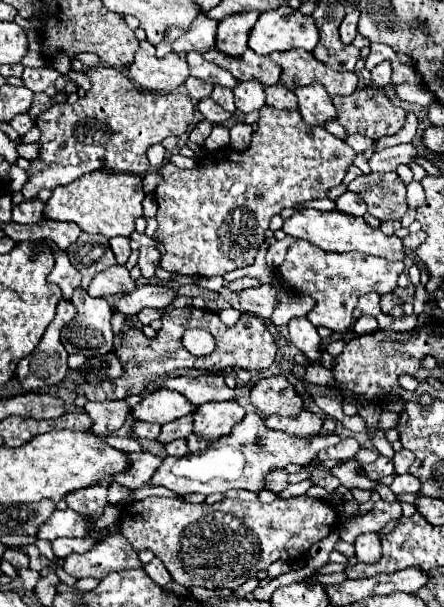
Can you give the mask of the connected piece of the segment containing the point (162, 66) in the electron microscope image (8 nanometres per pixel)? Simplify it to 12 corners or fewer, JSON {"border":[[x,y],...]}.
{"border":[[143,40],[129,64],[135,84],[175,90],[189,78],[187,56],[155,56]]}

